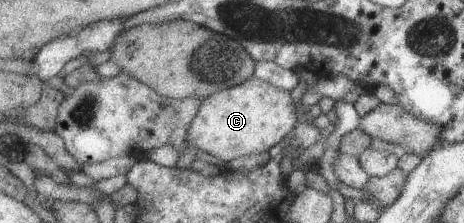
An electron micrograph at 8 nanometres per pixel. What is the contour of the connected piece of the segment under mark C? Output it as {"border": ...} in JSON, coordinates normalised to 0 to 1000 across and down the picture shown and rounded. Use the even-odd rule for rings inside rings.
{"border":[[[554,345],[519,381],[463,413],[438,448],[429,516],[412,552],[405,632],[483,726],[580,677],[636,561],[640,525],[623,408],[610,408]]]}

